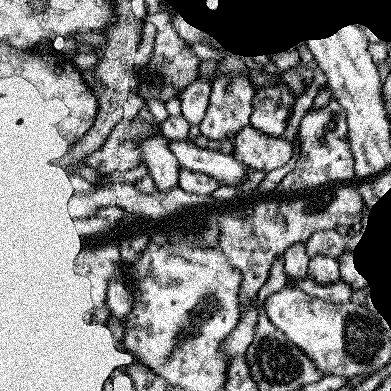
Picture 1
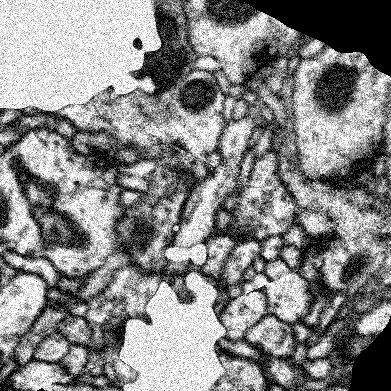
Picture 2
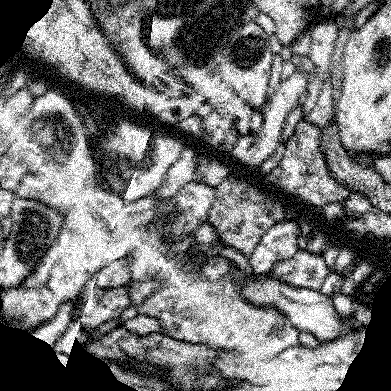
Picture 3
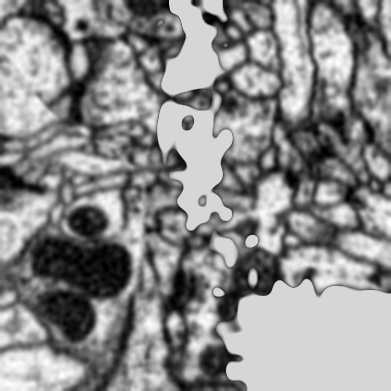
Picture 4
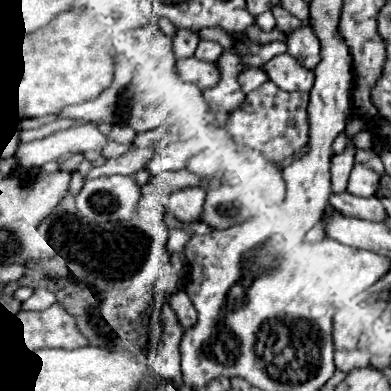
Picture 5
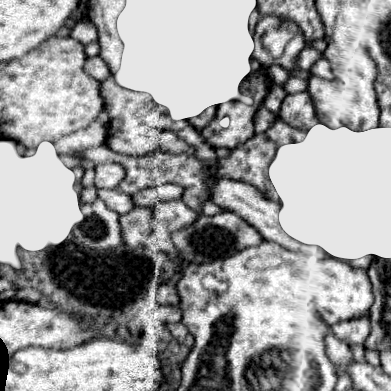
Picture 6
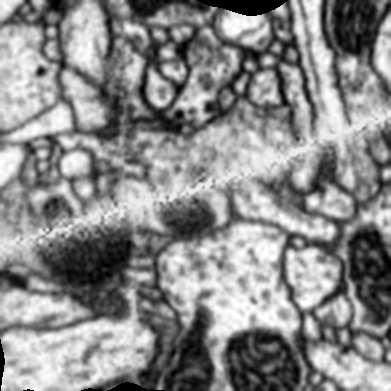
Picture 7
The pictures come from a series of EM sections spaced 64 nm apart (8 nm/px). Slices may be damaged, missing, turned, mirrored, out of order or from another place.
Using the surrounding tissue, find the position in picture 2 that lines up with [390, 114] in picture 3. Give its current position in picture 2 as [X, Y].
[350, 140]

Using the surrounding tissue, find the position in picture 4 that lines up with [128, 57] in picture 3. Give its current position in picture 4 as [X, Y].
[110, 331]

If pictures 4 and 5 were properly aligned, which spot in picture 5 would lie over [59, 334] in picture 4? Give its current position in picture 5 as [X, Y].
[91, 341]

